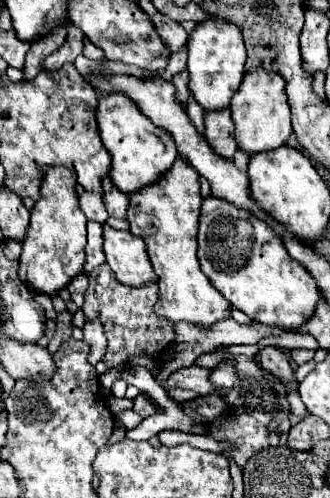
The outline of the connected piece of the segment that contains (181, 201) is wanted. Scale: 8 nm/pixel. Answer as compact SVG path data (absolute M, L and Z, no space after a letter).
M178 158L164 174L164 180L140 194L130 194L128 222L130 232L140 236L146 244L148 258L158 276L160 298L154 306L154 312L168 322L188 322L200 328L210 328L212 324L230 318L228 300L210 286L210 280L202 274L196 258L196 234L198 234L198 216L202 196L198 192L198 172L192 170L188 162Z

